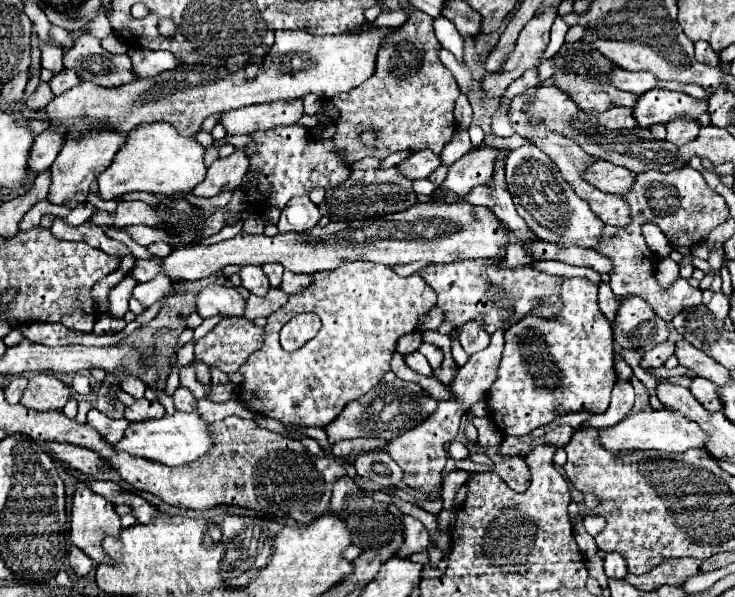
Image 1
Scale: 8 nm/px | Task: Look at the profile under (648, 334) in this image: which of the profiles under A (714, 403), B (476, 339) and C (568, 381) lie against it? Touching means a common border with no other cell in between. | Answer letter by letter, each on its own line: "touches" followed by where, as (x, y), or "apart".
A: apart
B: apart
C: touches (611, 333)

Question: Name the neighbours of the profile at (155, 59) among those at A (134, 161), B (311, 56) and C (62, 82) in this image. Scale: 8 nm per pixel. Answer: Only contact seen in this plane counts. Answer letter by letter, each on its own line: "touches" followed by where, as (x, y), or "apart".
A: apart
B: touches (159, 73)
C: apart

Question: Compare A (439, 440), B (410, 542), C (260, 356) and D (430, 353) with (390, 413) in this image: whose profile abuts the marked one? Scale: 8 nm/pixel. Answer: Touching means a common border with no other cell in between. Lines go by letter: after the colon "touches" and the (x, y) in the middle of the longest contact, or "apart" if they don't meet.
A: touches (415, 425)
B: apart
C: touches (351, 401)
D: apart

